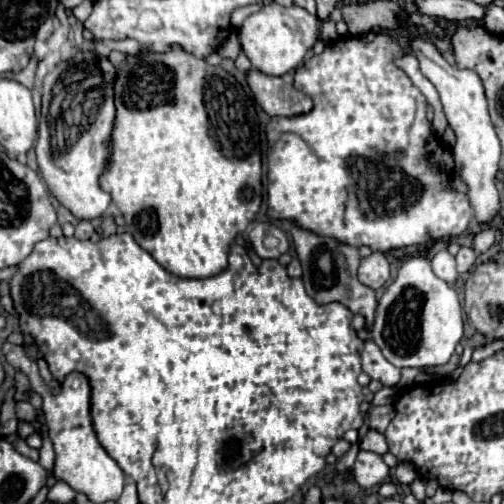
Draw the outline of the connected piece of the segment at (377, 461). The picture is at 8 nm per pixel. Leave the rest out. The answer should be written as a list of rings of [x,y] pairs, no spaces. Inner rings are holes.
[[[361,450],[357,454],[355,466],[353,466],[353,476],[359,486],[371,488],[389,478],[389,466],[383,462],[383,458],[379,454]]]

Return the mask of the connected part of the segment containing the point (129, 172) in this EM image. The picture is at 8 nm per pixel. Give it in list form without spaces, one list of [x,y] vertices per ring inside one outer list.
[[[179,46],[163,54],[143,50],[139,56],[127,56],[127,62],[117,68],[119,68],[119,76],[115,82],[117,120],[115,120],[115,132],[113,132],[113,152],[99,184],[105,192],[111,194],[115,206],[121,210],[127,230],[135,238],[135,242],[143,250],[151,252],[151,256],[155,256],[155,260],[159,260],[159,264],[163,264],[167,272],[183,278],[211,278],[227,268],[231,242],[235,240],[237,234],[241,234],[249,226],[249,222],[255,218],[255,214],[261,208],[261,200],[263,200],[261,150],[259,150],[259,118],[255,112],[255,104],[245,94],[243,86],[237,84],[237,80],[229,72],[225,72],[221,66],[209,66],[205,60],[183,52]]]

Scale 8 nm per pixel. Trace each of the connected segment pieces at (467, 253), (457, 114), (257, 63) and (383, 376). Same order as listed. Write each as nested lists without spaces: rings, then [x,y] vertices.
[[[461,248],[459,254],[455,256],[455,260],[457,260],[457,272],[459,274],[467,274],[475,266],[477,254],[471,248]]]
[[[415,38],[411,44],[411,50],[421,64],[421,72],[437,86],[437,92],[439,92],[441,102],[443,102],[445,116],[447,116],[449,126],[455,130],[455,136],[457,136],[457,144],[453,146],[455,174],[461,176],[461,180],[467,186],[467,198],[469,198],[471,208],[475,212],[477,224],[485,226],[501,210],[499,190],[495,186],[495,174],[499,170],[501,144],[499,144],[499,138],[495,134],[495,128],[493,128],[489,112],[487,112],[487,100],[485,100],[483,84],[475,72],[459,70],[457,66],[447,64],[447,60],[439,54],[439,50],[423,38]]]
[[[271,2],[271,4],[265,4],[259,12],[245,18],[239,30],[239,40],[253,68],[269,76],[283,76],[303,64],[305,54],[313,48],[319,36],[319,26],[321,26],[319,18],[311,16],[307,10],[299,6],[285,8]]]
[[[373,340],[365,342],[365,350],[363,350],[361,358],[363,358],[363,372],[367,372],[373,380],[379,380],[383,386],[389,386],[389,388],[393,388],[399,382],[399,378],[401,378],[399,368],[395,368],[379,352],[379,346]]]

